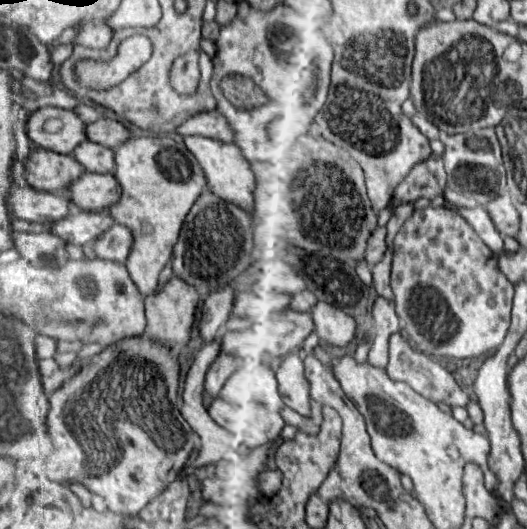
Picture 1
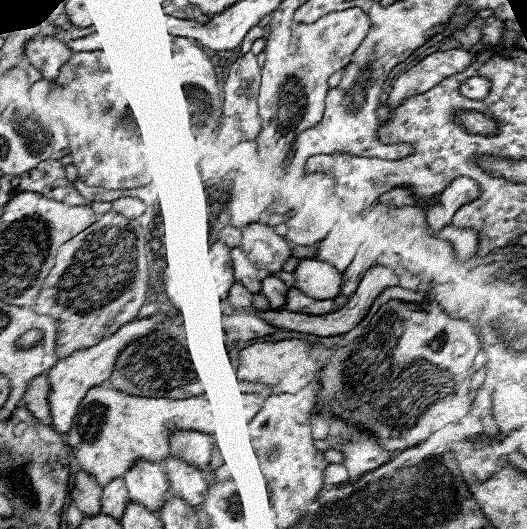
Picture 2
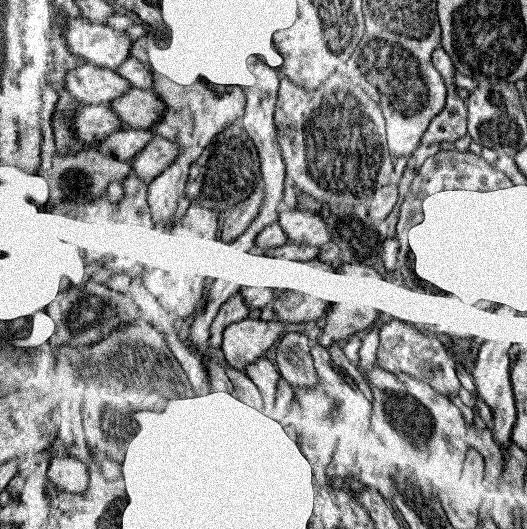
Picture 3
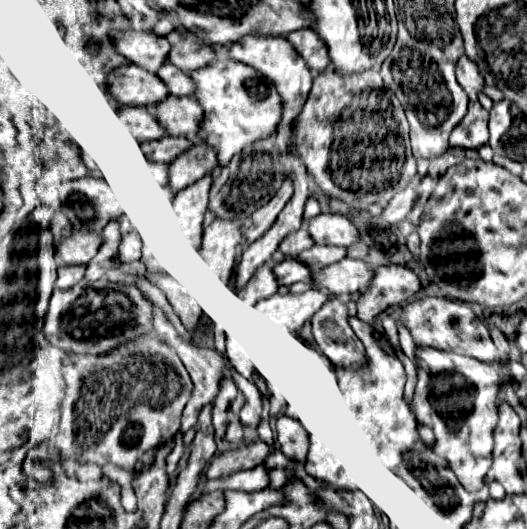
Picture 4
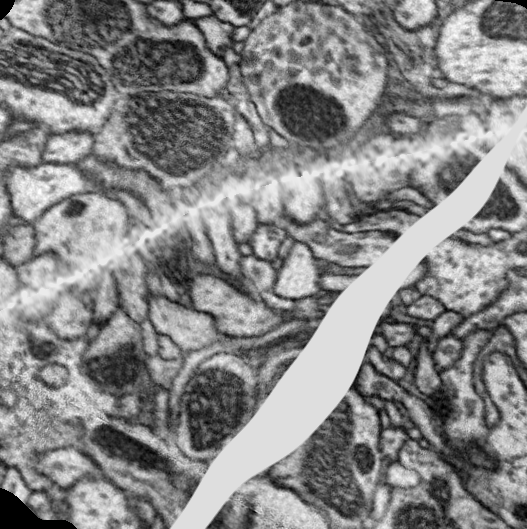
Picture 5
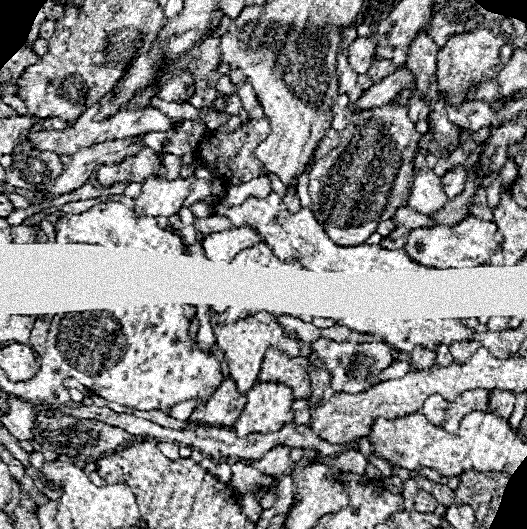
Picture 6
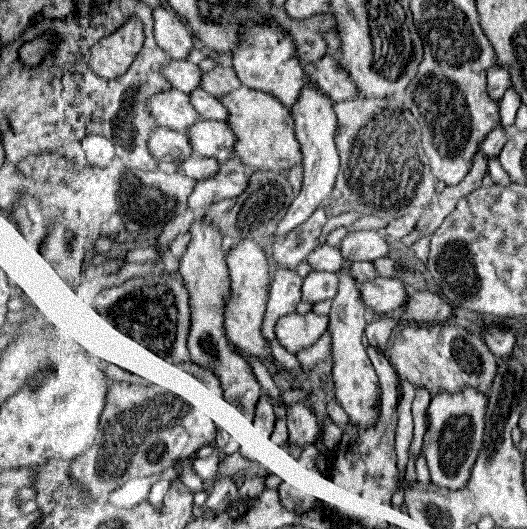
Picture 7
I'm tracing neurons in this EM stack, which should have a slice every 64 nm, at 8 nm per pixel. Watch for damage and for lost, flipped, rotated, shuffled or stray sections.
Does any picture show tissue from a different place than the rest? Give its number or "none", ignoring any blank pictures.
6

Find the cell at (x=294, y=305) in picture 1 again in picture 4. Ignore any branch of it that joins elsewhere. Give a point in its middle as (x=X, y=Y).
(x=358, y=252)

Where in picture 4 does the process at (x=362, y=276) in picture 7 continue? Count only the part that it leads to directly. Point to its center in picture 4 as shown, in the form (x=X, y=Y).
(x=317, y=258)

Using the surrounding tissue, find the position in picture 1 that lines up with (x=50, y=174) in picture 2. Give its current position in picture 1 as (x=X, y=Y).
(x=431, y=180)

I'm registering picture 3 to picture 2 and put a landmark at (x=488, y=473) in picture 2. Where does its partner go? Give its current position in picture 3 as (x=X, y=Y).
(x=17, y=422)

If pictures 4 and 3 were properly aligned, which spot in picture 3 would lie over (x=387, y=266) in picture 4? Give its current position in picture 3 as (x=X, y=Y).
(x=360, y=267)

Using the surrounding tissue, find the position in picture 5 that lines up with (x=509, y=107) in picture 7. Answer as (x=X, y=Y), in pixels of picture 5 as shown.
(x=189, y=1)

